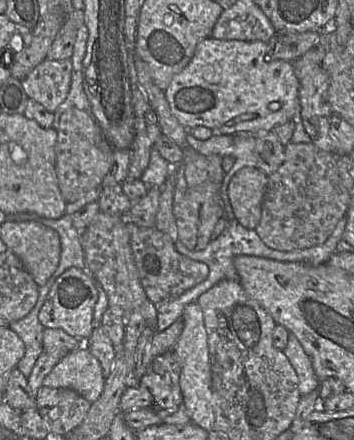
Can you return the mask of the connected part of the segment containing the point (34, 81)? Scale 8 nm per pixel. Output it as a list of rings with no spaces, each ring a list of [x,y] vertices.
[[[45,59],[23,80],[22,86],[30,99],[54,112],[68,96],[72,81],[73,63],[65,60]]]

